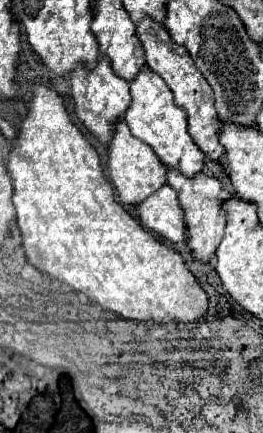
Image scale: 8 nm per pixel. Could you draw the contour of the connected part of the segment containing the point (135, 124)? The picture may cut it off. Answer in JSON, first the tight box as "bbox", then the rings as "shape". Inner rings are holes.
{"bbox":[124,66,206,176],"shape":[[[144,66],[140,70],[140,76],[136,76],[136,80],[130,82],[130,92],[132,92],[132,104],[124,120],[130,126],[132,134],[144,140],[168,168],[178,170],[184,176],[196,176],[198,172],[202,172],[206,156],[190,138],[186,126],[186,110],[174,104],[172,90],[168,88],[168,84],[148,66]]]}

